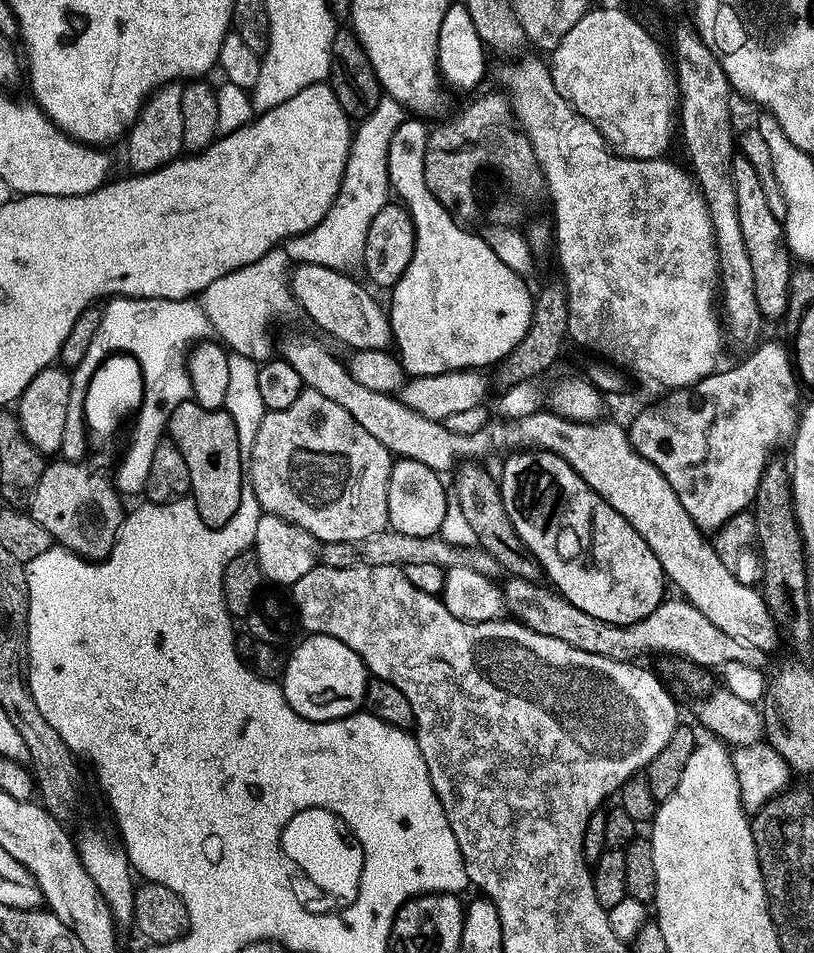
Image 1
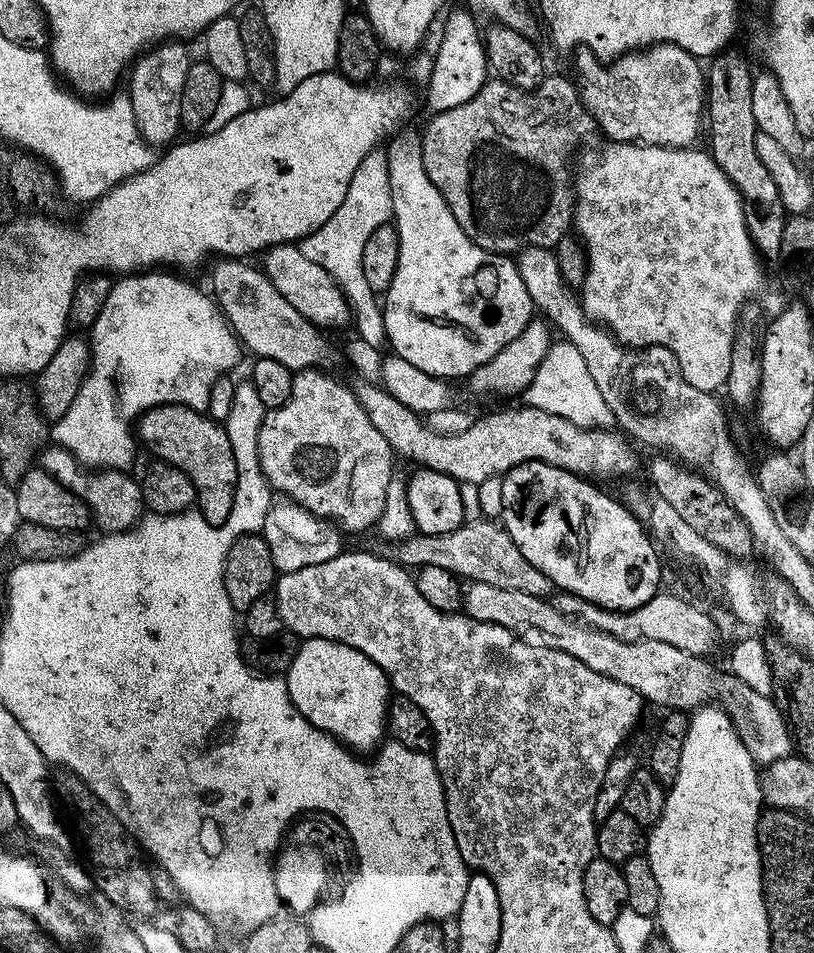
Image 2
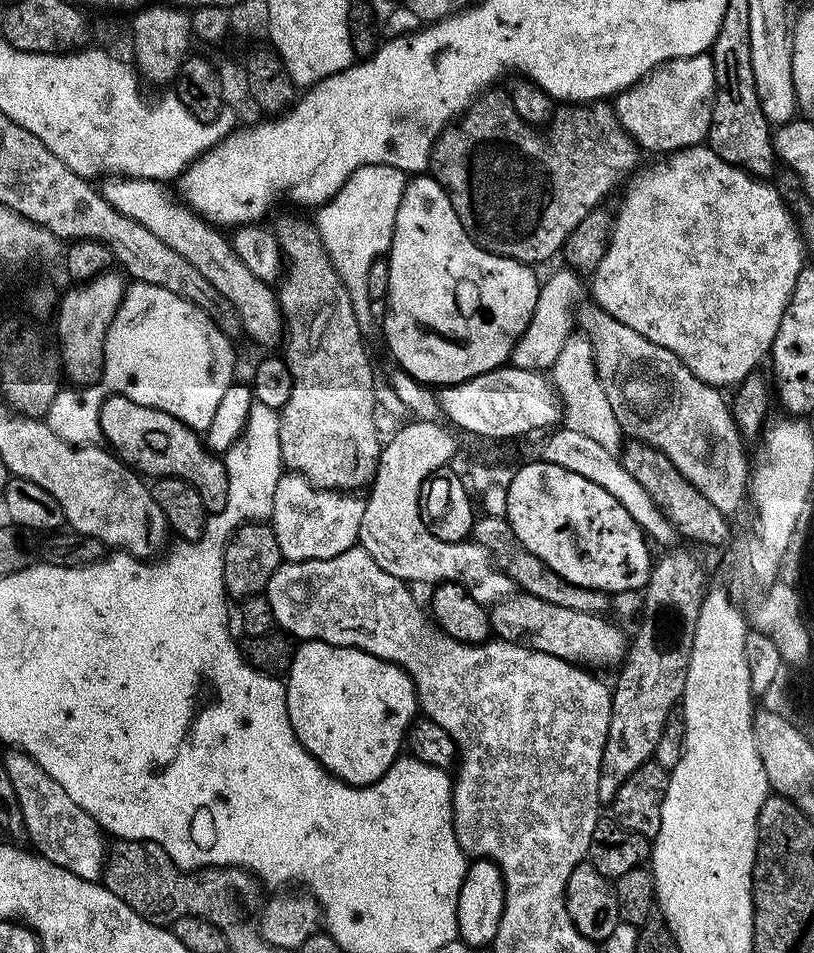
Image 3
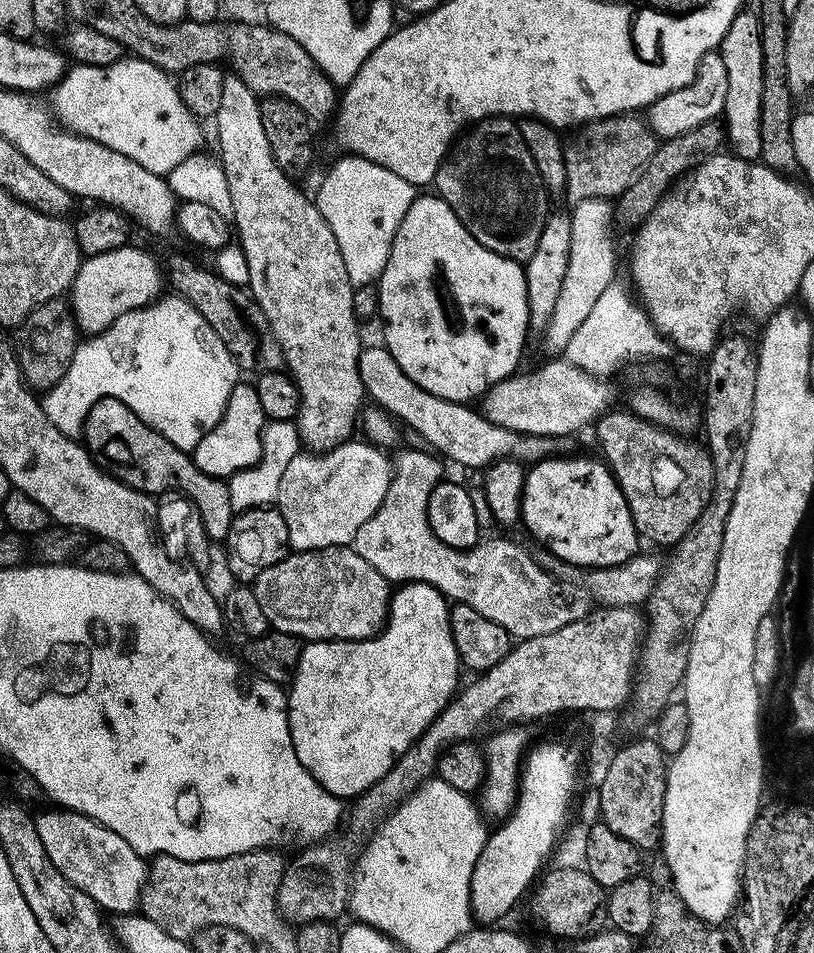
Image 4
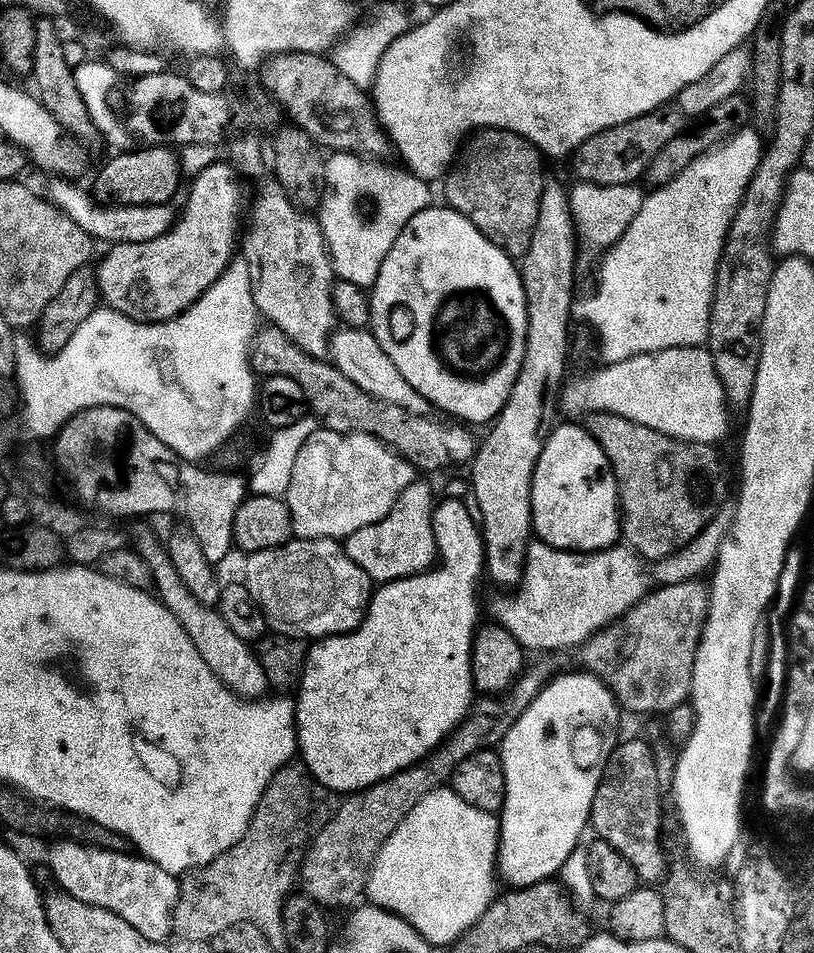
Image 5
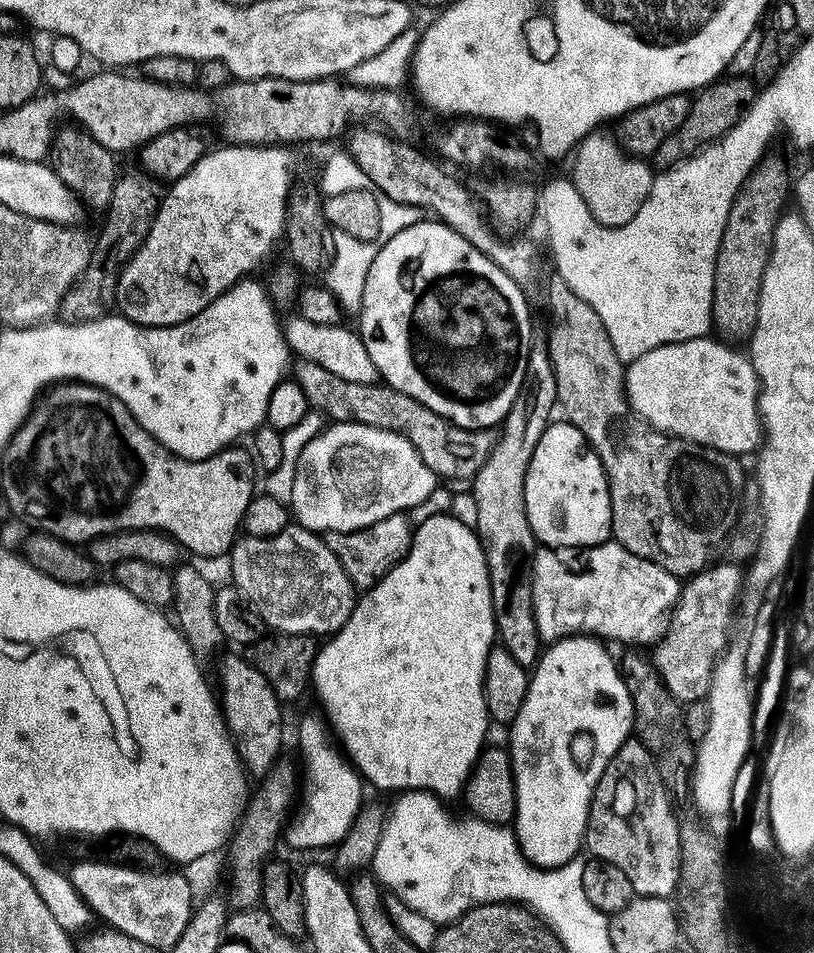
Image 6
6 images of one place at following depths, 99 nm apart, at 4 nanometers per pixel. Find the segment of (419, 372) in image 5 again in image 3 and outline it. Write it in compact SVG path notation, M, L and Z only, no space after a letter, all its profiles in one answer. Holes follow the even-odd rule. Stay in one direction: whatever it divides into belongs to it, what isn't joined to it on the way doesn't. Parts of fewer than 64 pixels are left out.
M416 174L404 185L402 202L398 206L398 218L394 222L394 234L392 235L392 246L386 253L388 269L390 270L390 282L388 283L388 294L386 305L388 313L384 316L384 340L392 351L392 356L397 360L399 371L413 376L425 386L443 386L445 384L461 384L478 374L486 374L490 370L499 368L509 363L512 348L518 342L518 338L526 330L530 318L534 314L534 306L538 302L541 281L531 267L523 264L521 260L511 260L505 256L499 256L493 252L487 252L485 248L478 245L466 234L462 222L458 222L458 214L454 214L454 206L446 194L444 187L432 177L431 174Z

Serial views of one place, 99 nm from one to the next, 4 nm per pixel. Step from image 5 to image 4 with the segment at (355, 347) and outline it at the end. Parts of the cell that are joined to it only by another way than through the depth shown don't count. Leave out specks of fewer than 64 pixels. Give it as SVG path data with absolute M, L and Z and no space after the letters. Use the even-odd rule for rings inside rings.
M377 346L377 348L365 347L361 351L360 377L364 383L365 393L371 399L373 396L376 399L373 401L383 408L389 416L395 418L401 425L409 424L429 444L425 445L439 453L445 461L453 460L454 463L461 464L464 468L484 470L496 460L518 460L531 466L540 463L541 460L556 458L569 451L568 443L570 443L570 440L567 436L527 436L524 432L515 432L490 422L485 419L481 411L476 409L475 412L472 409L475 407L468 404L459 404L446 398L438 398L434 394L422 390L422 386L418 386L418 382L406 378L406 370L402 370L402 366L398 366L398 362L394 362L394 358L388 353L388 349L383 346Z

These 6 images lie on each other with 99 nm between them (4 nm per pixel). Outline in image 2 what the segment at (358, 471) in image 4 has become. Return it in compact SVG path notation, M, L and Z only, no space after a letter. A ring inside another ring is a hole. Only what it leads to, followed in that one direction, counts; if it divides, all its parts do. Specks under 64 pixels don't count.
M280 498L272 503L266 514L262 535L266 546L270 546L270 555L273 556L274 566L280 574L302 570L302 566L318 566L318 562L330 562L330 558L340 555L342 551L341 529L310 514L310 510L287 498Z

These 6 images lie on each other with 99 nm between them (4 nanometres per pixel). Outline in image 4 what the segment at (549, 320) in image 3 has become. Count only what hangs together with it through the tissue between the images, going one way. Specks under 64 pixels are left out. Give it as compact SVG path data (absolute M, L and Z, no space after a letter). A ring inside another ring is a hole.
M586 198L577 201L570 210L572 225L570 226L570 262L566 265L566 279L562 282L562 290L558 293L558 302L554 305L554 314L550 314L550 322L544 328L542 339L549 357L556 358L570 346L570 338L586 322L590 310L594 310L594 302L602 298L606 289L613 287L616 276L616 244L612 241L614 229L614 204L612 200L602 198Z

